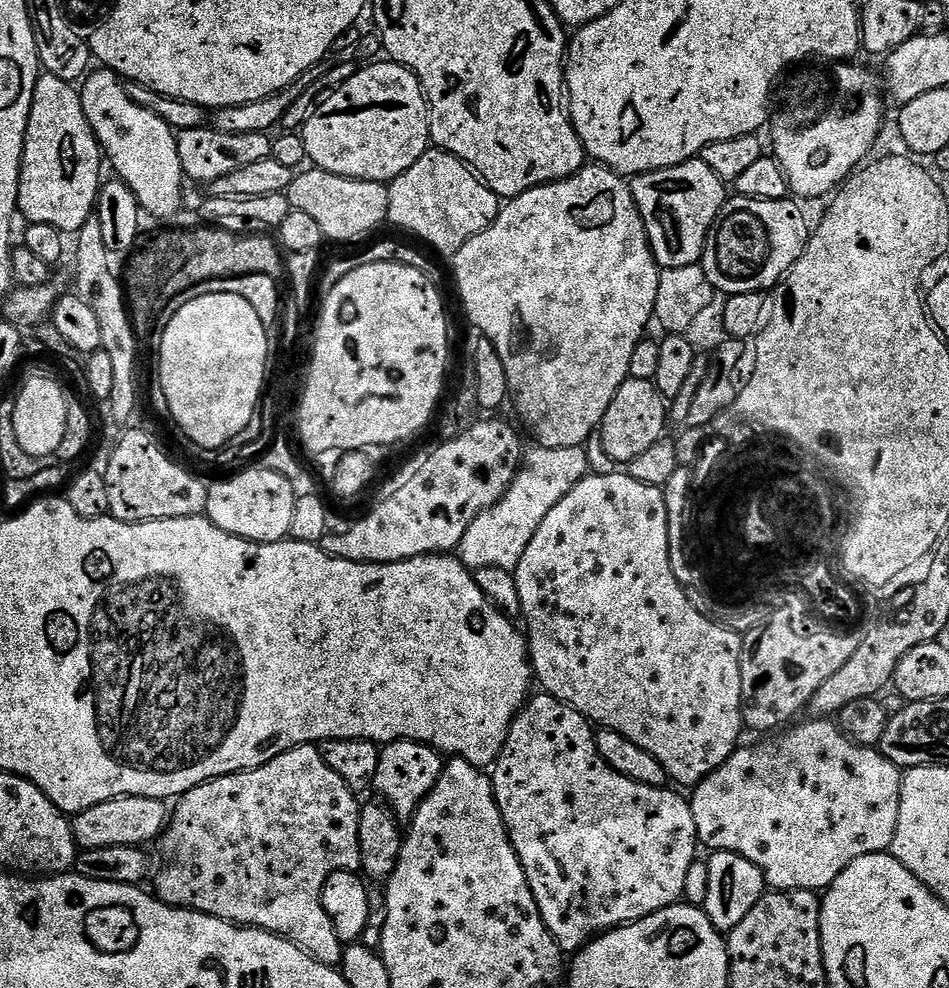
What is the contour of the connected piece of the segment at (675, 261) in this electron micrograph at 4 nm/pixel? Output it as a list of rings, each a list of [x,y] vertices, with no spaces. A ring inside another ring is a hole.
[[[697,158],[687,160],[685,164],[678,166],[670,166],[653,172],[642,172],[638,176],[631,177],[630,183],[634,202],[642,214],[642,222],[646,226],[652,253],[661,269],[700,264],[706,246],[706,238],[726,199],[725,181],[720,180],[718,174],[714,174],[714,170],[710,170],[710,166],[706,166],[704,160]]]

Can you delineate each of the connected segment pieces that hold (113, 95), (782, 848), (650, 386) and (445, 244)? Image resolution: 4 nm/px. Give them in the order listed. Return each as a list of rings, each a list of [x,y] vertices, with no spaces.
[[[103,66],[89,71],[82,81],[79,89],[82,110],[90,122],[92,132],[96,135],[96,140],[100,144],[103,155],[112,163],[112,168],[117,177],[123,180],[126,186],[138,198],[141,209],[152,216],[172,216],[180,208],[180,203],[184,200],[184,184],[186,177],[182,170],[182,162],[178,158],[178,146],[176,145],[177,133],[156,113],[144,109],[127,96],[127,90],[122,83],[121,77],[110,69]]]
[[[808,718],[805,724],[797,723],[797,728],[789,727],[781,740],[768,740],[765,744],[756,744],[753,748],[737,747],[736,753],[718,770],[714,770],[705,780],[695,785],[693,796],[690,796],[694,826],[699,843],[712,852],[733,852],[758,866],[764,875],[764,883],[769,889],[777,892],[793,892],[806,890],[819,893],[826,890],[854,862],[854,858],[862,858],[866,854],[888,852],[894,842],[894,830],[898,826],[898,806],[900,805],[901,769],[890,762],[876,748],[867,748],[864,744],[856,744],[844,733],[839,723],[832,718]]]
[[[627,379],[624,385],[614,394],[614,402],[610,402],[610,410],[606,410],[603,422],[598,429],[598,441],[604,447],[604,452],[612,460],[617,460],[617,465],[627,466],[631,460],[638,458],[649,446],[654,446],[665,435],[664,423],[667,425],[670,420],[670,408],[660,391],[657,390],[655,383],[651,380]]]
[[[429,150],[397,180],[387,185],[387,223],[413,232],[425,240],[431,251],[454,254],[496,220],[502,207],[501,197],[491,192],[487,184],[456,156],[449,152]]]

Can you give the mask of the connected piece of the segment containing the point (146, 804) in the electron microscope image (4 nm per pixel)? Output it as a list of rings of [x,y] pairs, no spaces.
[[[120,796],[71,817],[72,832],[81,849],[114,846],[148,846],[164,834],[170,823],[170,808],[165,801],[141,796]]]

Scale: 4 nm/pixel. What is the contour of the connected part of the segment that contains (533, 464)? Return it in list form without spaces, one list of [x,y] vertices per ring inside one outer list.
[[[532,446],[524,453],[524,458],[514,482],[506,494],[494,506],[487,508],[462,534],[458,558],[465,568],[475,570],[486,566],[498,566],[515,570],[530,538],[542,526],[542,518],[578,486],[578,482],[589,475],[588,456],[583,447],[578,448],[541,448]]]

